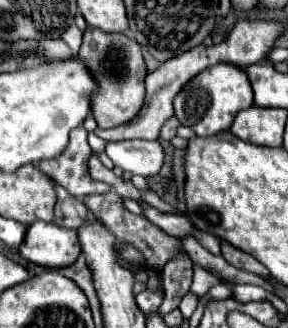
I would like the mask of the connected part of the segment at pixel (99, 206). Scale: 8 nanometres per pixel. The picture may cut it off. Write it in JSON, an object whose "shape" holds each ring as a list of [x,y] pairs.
{"shape":[[[113,191],[103,193],[103,195],[89,195],[89,197],[83,199],[83,203],[89,207],[89,211],[93,211],[93,215],[97,219],[101,219],[101,223],[105,223],[105,227],[109,227],[109,231],[117,237],[119,243],[129,243],[129,245],[137,247],[143,253],[143,257],[147,259],[147,263],[149,263],[151,269],[161,271],[165,267],[165,263],[171,261],[177,253],[185,253],[181,241],[177,241],[175,237],[171,239],[171,235],[165,235],[159,227],[155,227],[147,219],[143,219],[143,217],[133,215],[131,211],[127,211],[125,205],[123,205],[123,201],[121,201],[121,197],[115,195]]]}

